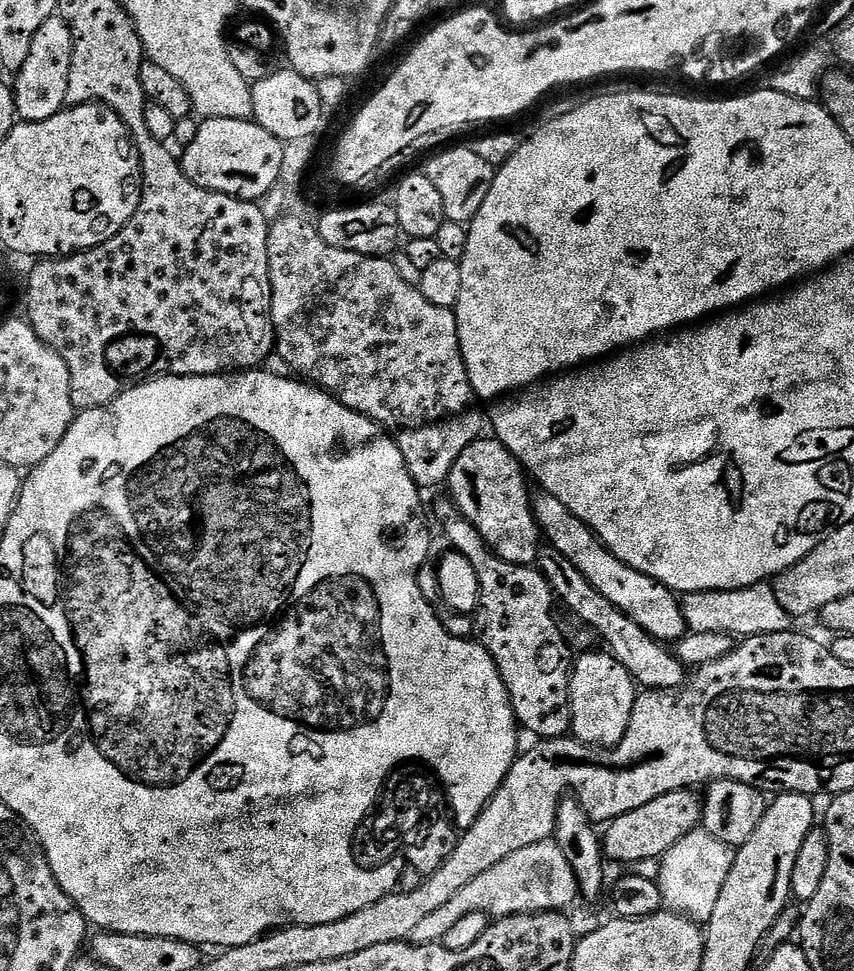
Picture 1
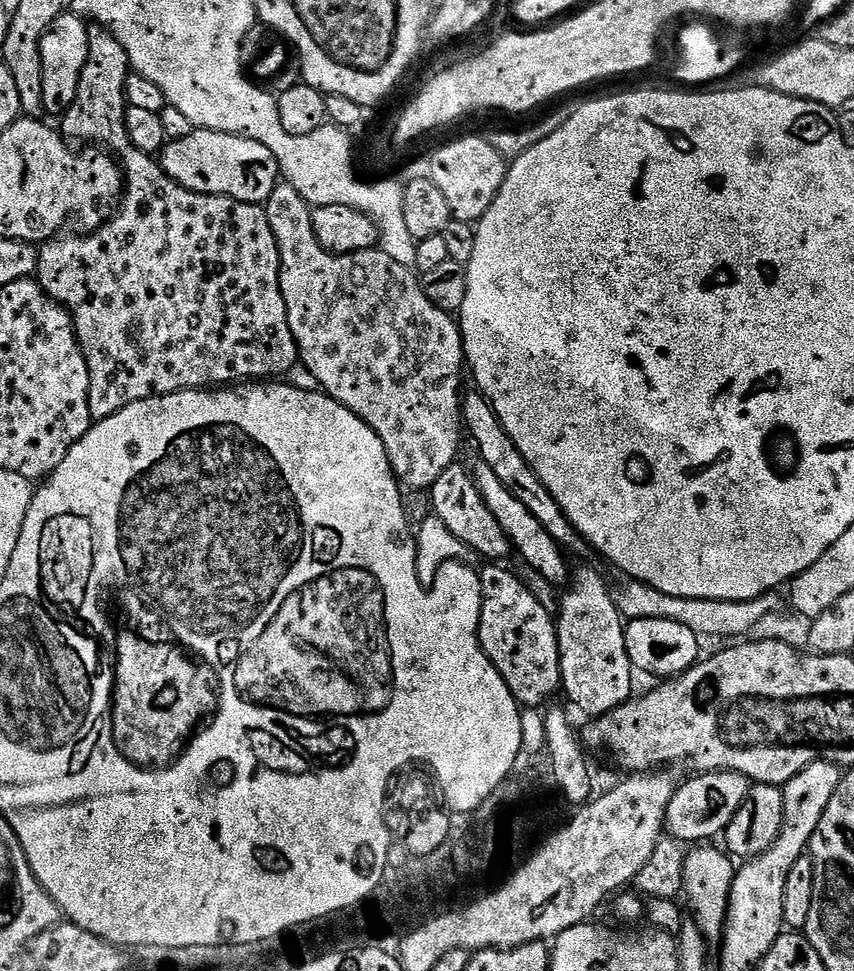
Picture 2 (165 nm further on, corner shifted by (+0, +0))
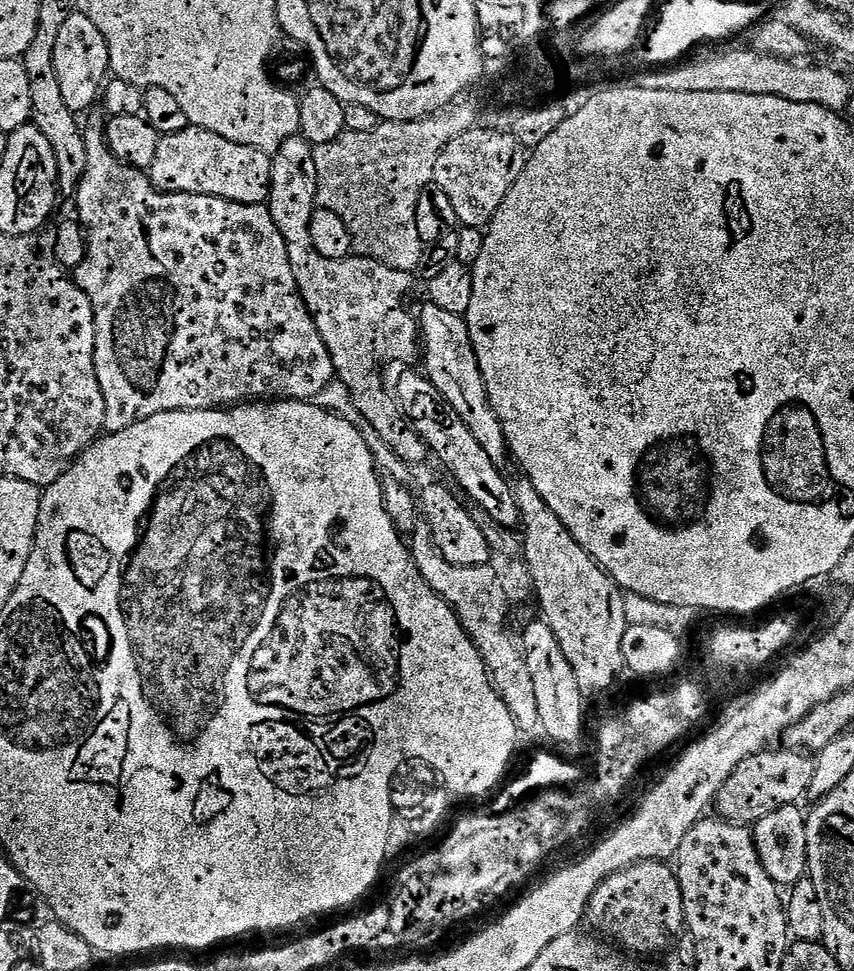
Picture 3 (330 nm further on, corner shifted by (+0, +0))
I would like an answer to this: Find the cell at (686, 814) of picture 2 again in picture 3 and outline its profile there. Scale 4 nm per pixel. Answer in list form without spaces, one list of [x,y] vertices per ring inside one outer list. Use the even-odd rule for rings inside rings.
[[[763,750],[745,758],[733,770],[732,776],[722,786],[714,801],[714,808],[720,811],[717,813],[723,819],[734,824],[752,826],[774,810],[799,803],[807,795],[816,768],[815,759],[796,750],[782,750],[778,754]]]

